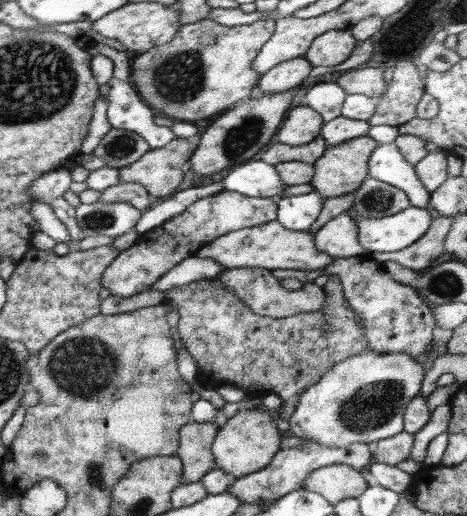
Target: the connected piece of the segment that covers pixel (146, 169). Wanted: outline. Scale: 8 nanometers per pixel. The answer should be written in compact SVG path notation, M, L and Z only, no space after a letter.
M175 137L161 148L150 148L139 160L119 169L120 182L138 183L157 198L172 195L183 182L183 165L195 147L195 141Z

